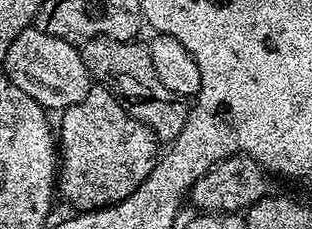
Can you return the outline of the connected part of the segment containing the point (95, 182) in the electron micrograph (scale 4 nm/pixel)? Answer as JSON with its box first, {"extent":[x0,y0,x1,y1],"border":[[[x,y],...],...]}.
{"extent":[55,88,159,210],"border":[[[90,88],[82,101],[64,110],[60,117],[60,161],[55,185],[60,200],[62,197],[73,208],[70,210],[105,209],[126,201],[158,163],[159,142],[156,135],[136,121],[108,89]]]}

